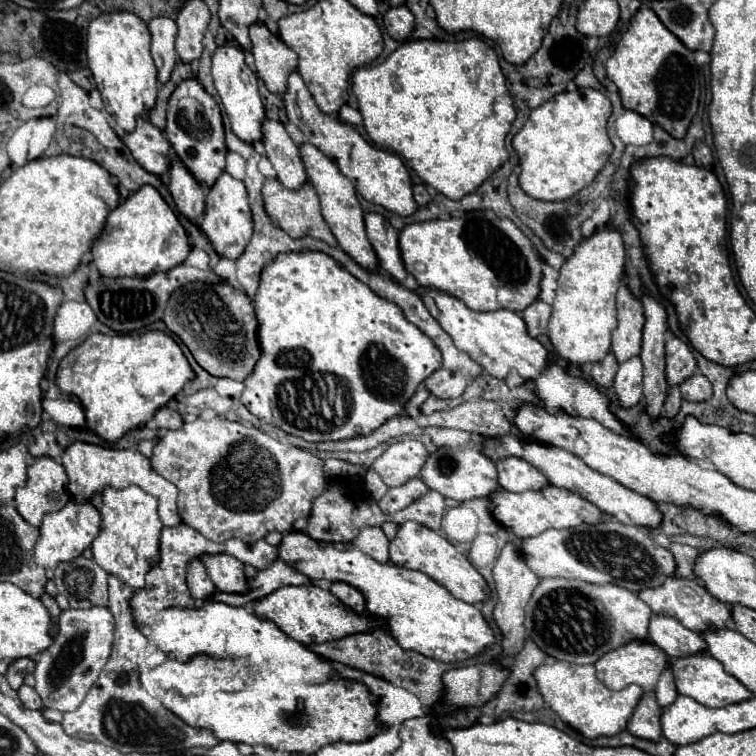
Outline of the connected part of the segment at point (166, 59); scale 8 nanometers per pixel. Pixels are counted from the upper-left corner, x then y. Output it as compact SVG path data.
M157 16L147 26L151 30L151 56L159 72L159 82L163 84L169 80L171 70L177 62L177 52L175 52L177 24L167 16Z

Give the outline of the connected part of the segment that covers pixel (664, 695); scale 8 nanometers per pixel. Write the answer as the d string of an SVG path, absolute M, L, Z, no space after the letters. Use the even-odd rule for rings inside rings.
M669 664L665 666L665 670L659 676L659 682L655 686L655 694L657 694L657 702L661 706L669 706L677 698L677 690L675 690L675 682L673 682L673 672L671 672Z

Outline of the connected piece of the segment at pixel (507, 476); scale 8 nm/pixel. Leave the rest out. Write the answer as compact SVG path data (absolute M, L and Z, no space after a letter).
M501 458L495 462L495 466L499 472L499 486L509 492L539 490L549 484L549 480L523 458Z

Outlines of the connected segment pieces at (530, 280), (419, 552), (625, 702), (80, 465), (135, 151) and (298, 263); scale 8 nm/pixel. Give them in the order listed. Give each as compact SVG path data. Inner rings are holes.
M491 210L407 224L399 234L399 248L407 272L413 274L421 286L443 290L465 302L471 310L489 312L509 308L521 312L539 298L543 278L541 256L509 218L499 218ZM501 288L507 288L513 294L511 302L501 302L497 298Z
M405 522L399 526L397 536L389 544L389 554L391 562L401 566L401 568L411 568L427 574L433 578L437 584L447 588L457 600L463 600L467 604L477 604L483 602L487 596L490 596L489 586L483 580L483 576L469 564L467 556L461 554L449 540L445 540L441 534L435 530L421 526L417 522Z
M559 660L553 664L539 666L533 672L533 678L537 678L537 688L541 690L541 696L551 706L551 710L555 710L565 724L579 730L585 738L613 736L625 730L629 716L643 694L643 688L635 684L619 692L609 690L603 682L597 680L593 666L575 666L575 664L565 664Z
M73 442L65 452L63 452L63 466L69 476L69 492L75 502L85 502L91 498L93 492L101 492L105 486L113 488L125 488L125 486L139 486L145 492L153 494L159 498L159 518L163 526L177 526L181 522L177 514L177 488L163 476L159 476L151 468L151 460L145 458L137 450L117 450L117 448L103 448L97 444L87 444L87 442Z
M139 118L133 134L123 134L121 140L147 172L161 176L169 170L173 154L171 146L163 138L163 132L153 126L147 118Z
M323 252L279 254L271 264L267 264L261 272L261 284L259 284L257 296L255 296L255 316L259 322L257 338L259 338L261 356L259 356L253 372L245 378L245 390L243 390L241 402L247 406L247 410L251 414L261 418L263 422L275 424L281 430L285 430L287 434L305 438L309 442L349 440L349 438L371 434L373 430L377 430L377 426L383 426L393 416L403 414L405 404L411 400L417 386L421 382L425 382L425 378L429 378L429 374L433 374L437 370L437 366L441 366L441 352L437 350L433 340L429 340L417 326L407 322L403 312L393 302L387 302L387 300L379 298L377 294L373 294L363 282L359 282L339 262L335 262L331 256L327 256Z

